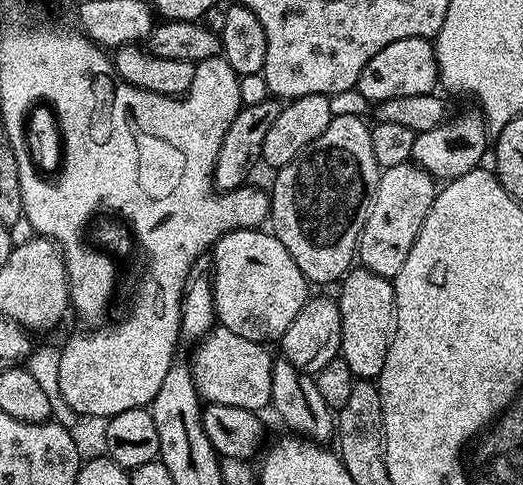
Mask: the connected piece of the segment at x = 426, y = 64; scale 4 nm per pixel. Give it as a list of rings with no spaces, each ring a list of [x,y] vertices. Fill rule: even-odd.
[[[408,38],[395,40],[387,48],[375,52],[363,72],[359,72],[356,93],[361,93],[370,104],[395,100],[399,96],[423,96],[432,94],[438,89],[437,52],[434,43],[427,38]]]

